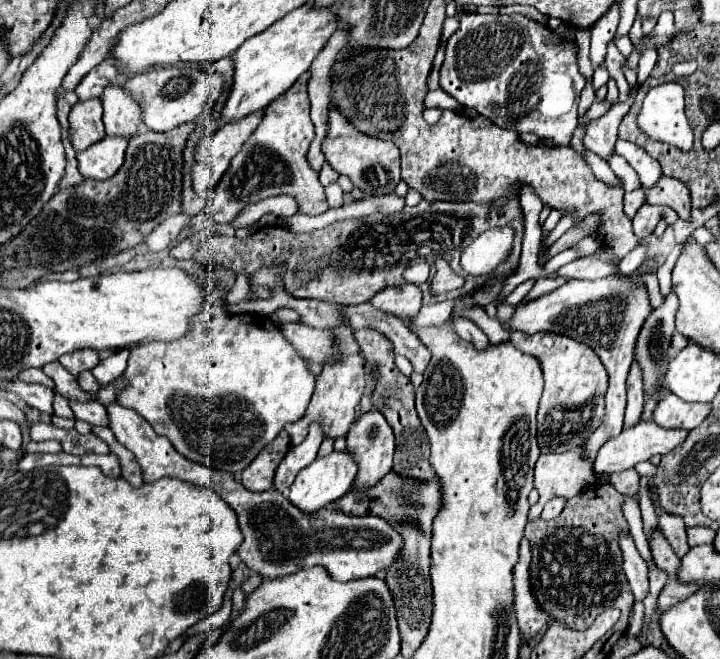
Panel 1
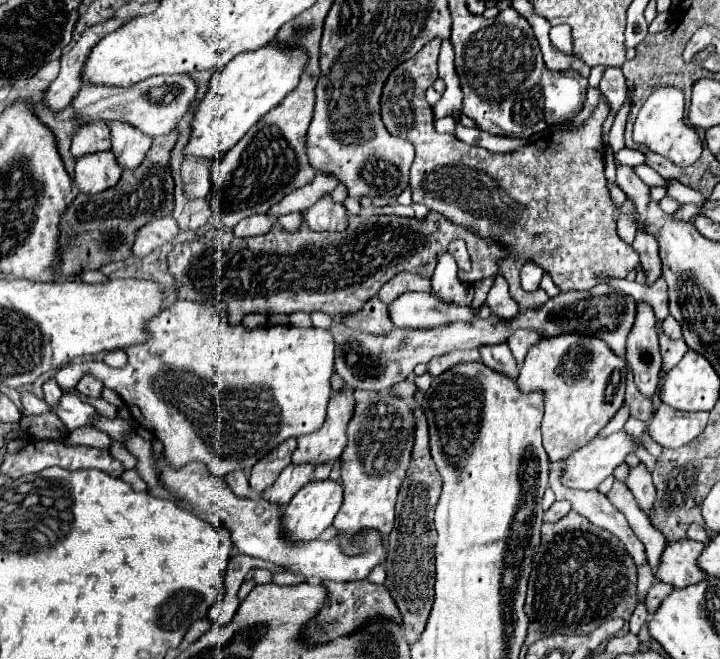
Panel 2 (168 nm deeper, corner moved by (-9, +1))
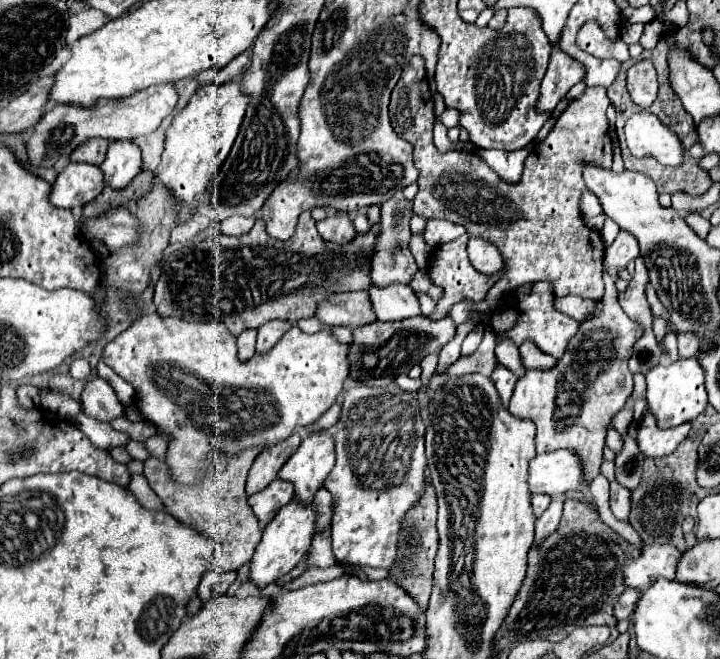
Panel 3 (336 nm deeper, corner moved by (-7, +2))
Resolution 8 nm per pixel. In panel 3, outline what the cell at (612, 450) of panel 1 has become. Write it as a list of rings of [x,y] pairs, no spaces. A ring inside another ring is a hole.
[[[570,451],[536,455],[528,467],[528,487],[532,495],[564,495],[566,491],[586,489],[586,485],[582,485],[578,459]]]

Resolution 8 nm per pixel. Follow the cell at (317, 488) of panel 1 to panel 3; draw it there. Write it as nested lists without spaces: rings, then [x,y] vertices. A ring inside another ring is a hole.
[[[292,501],[286,507],[282,507],[278,511],[278,515],[266,525],[266,529],[262,533],[262,541],[258,543],[254,557],[250,561],[250,575],[248,575],[248,579],[258,589],[264,589],[266,585],[278,581],[282,575],[286,575],[290,569],[294,569],[298,565],[298,561],[308,553],[312,535],[314,535],[314,519],[316,519],[314,505],[310,505],[310,509],[302,509],[302,505],[298,505],[298,501]]]

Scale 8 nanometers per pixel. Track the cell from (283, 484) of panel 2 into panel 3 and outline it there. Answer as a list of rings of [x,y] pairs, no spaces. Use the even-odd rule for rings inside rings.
[[[274,479],[264,491],[252,495],[248,499],[254,515],[262,525],[270,523],[276,513],[294,499],[294,485],[286,485],[286,481]]]

